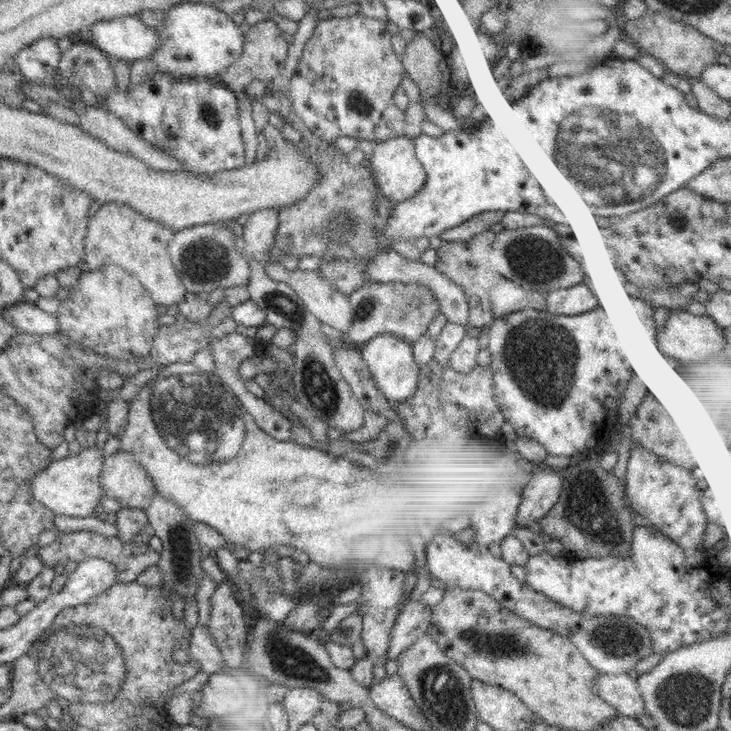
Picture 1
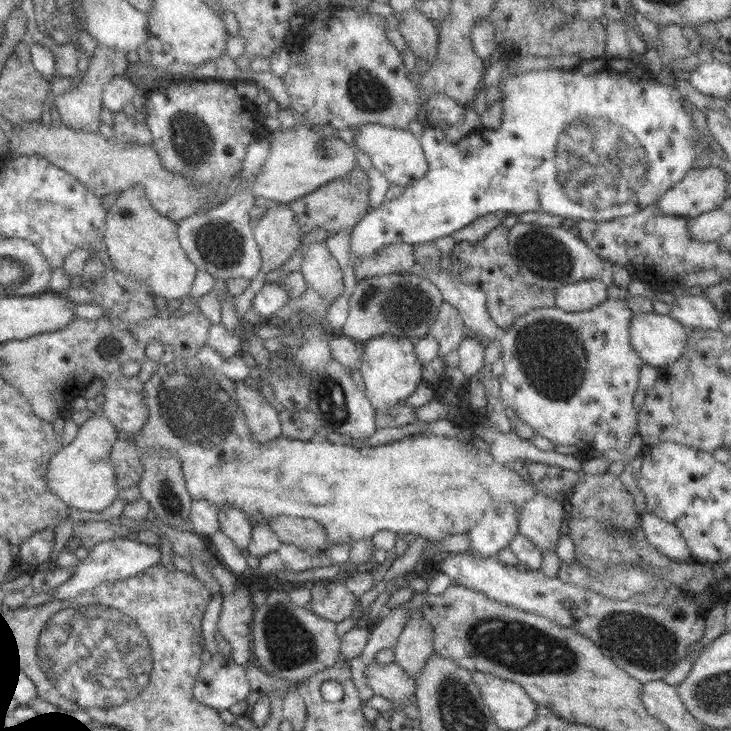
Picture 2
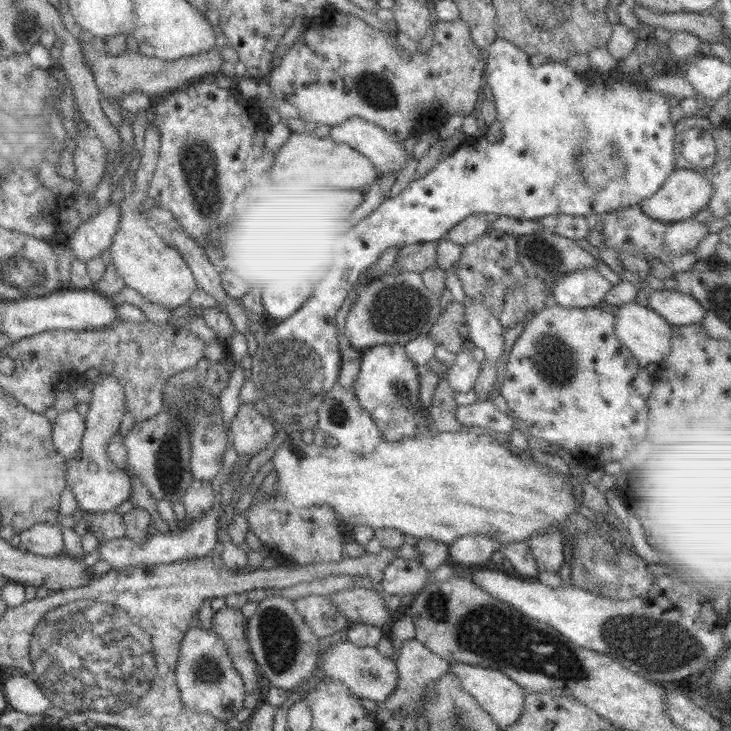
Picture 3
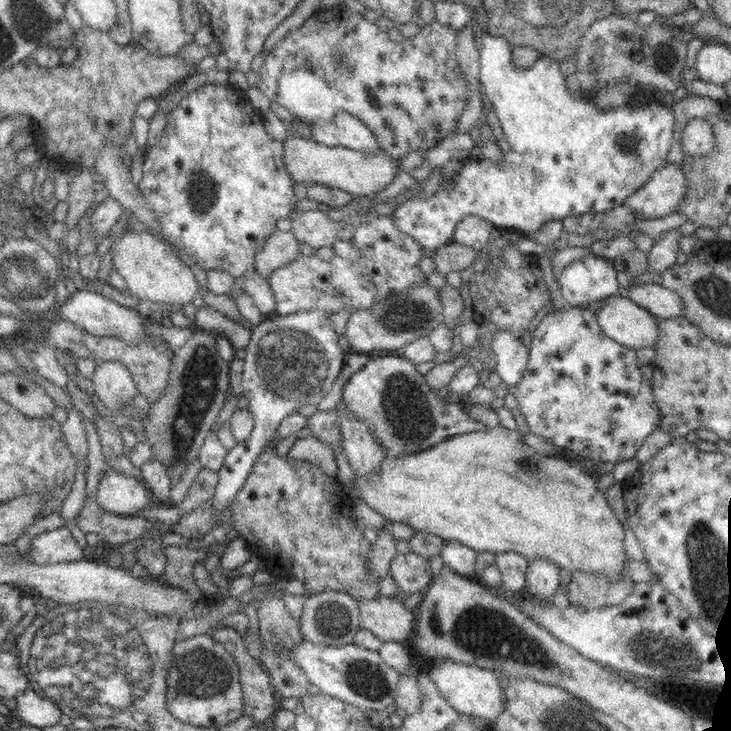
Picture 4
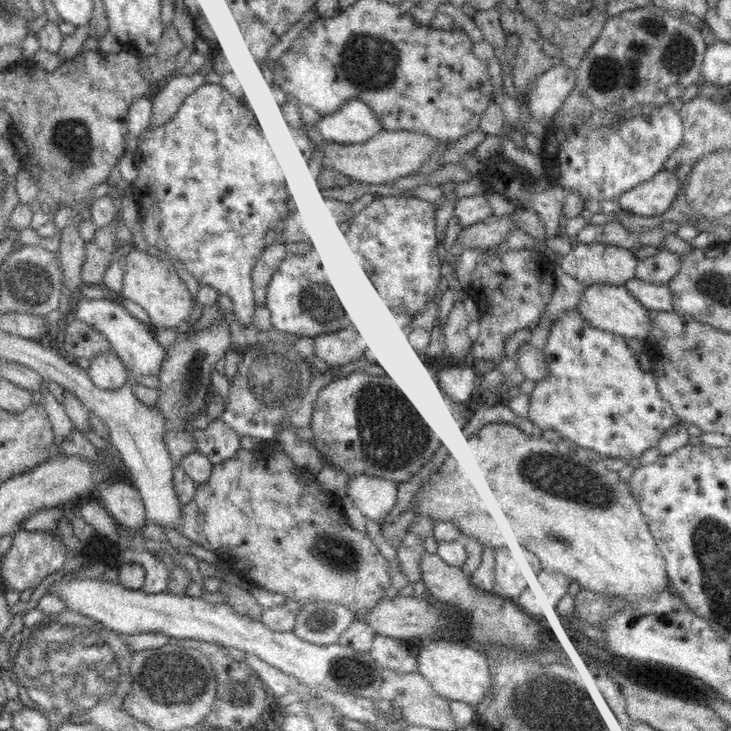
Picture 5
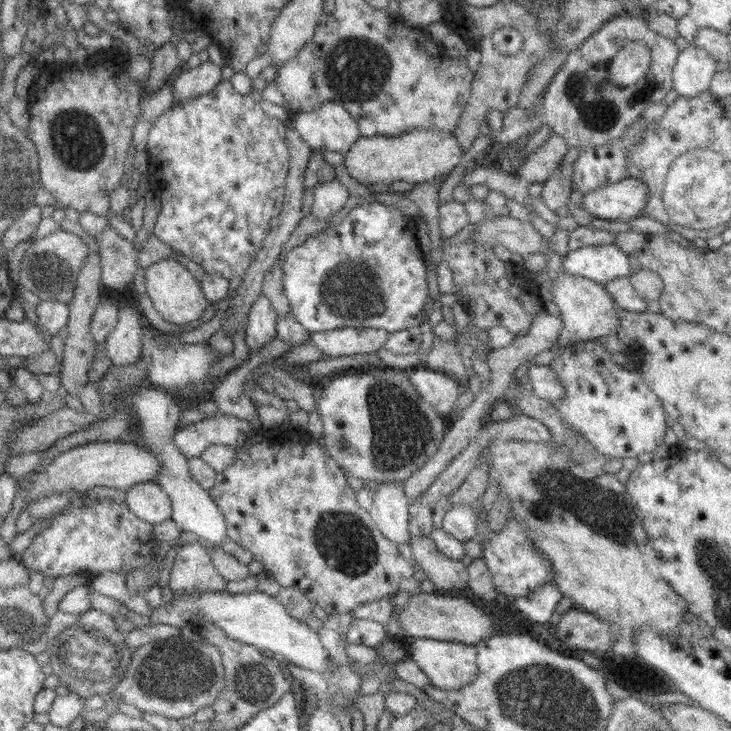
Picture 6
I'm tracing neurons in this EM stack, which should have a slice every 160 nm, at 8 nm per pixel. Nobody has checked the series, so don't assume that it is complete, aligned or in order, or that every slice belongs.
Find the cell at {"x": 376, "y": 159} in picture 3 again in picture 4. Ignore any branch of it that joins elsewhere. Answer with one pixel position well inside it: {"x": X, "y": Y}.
{"x": 346, "y": 131}

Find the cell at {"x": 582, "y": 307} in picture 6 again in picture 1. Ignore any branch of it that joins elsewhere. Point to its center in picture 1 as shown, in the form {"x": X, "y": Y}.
{"x": 691, "y": 339}

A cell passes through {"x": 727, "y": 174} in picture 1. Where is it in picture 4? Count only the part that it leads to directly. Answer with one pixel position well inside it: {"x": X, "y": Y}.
{"x": 663, "y": 194}

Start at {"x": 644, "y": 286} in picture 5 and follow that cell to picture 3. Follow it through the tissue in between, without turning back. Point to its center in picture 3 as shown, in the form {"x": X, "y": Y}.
{"x": 678, "y": 309}

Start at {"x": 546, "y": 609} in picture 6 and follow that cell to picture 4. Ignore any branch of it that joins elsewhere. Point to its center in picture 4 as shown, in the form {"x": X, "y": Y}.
{"x": 542, "y": 580}

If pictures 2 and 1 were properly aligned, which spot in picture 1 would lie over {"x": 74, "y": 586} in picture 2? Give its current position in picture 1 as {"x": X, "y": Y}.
{"x": 64, "y": 595}

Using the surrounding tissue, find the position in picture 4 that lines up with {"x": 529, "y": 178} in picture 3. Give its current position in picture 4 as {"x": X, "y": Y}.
{"x": 535, "y": 180}

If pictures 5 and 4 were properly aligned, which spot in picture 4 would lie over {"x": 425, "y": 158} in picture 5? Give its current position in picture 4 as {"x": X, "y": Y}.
{"x": 411, "y": 170}

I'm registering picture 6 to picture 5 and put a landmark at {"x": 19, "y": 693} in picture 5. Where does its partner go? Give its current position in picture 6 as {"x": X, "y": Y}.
{"x": 45, "y": 680}

